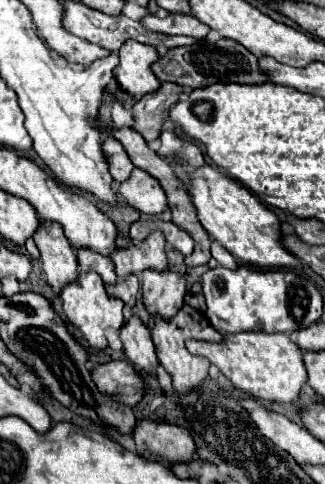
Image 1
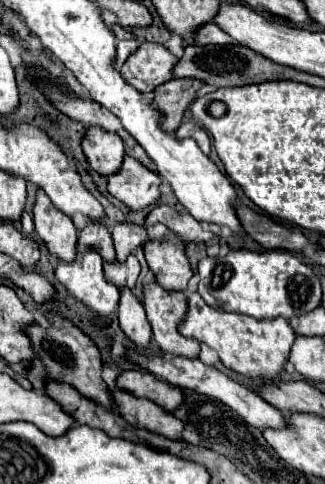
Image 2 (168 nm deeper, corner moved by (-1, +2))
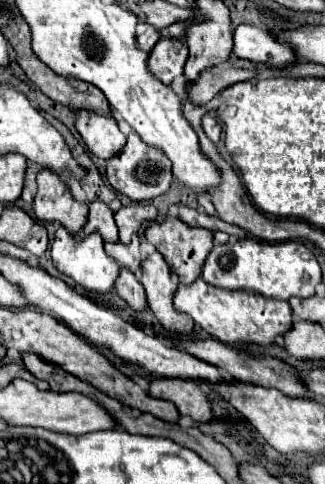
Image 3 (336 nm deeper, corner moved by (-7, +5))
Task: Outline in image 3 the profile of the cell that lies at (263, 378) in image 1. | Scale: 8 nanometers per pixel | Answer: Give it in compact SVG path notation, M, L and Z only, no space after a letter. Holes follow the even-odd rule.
M197 278L189 286L179 286L173 298L175 310L193 318L197 326L201 326L211 338L239 346L239 344L257 344L257 346L273 346L277 336L287 334L293 328L293 316L289 302L271 302L269 298L259 298L257 294L243 294L233 290L215 290L207 286L201 278Z

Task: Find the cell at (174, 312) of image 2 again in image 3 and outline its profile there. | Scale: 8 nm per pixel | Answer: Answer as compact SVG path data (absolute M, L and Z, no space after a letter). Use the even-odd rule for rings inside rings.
M159 252L147 256L147 260L143 262L141 284L147 292L149 308L153 310L153 314L161 322L161 326L167 332L191 336L195 324L191 322L191 318L175 312L175 308L173 308L173 296L177 292L179 280L177 280L175 272L171 272L171 268L163 262L163 256Z

